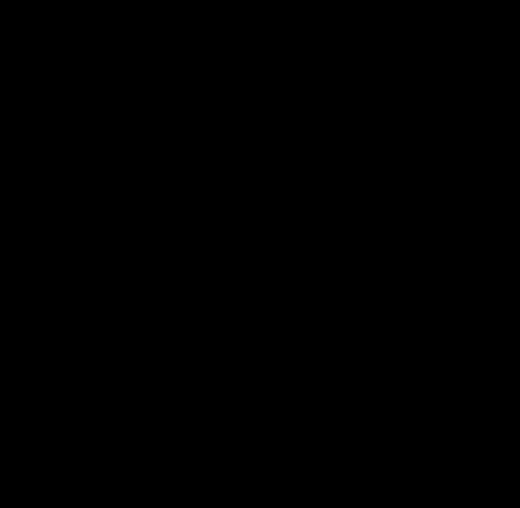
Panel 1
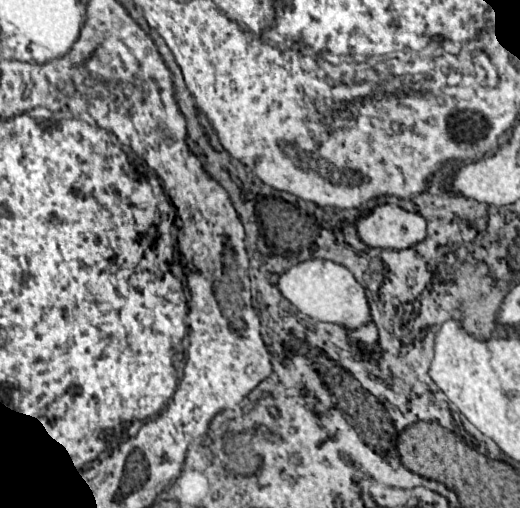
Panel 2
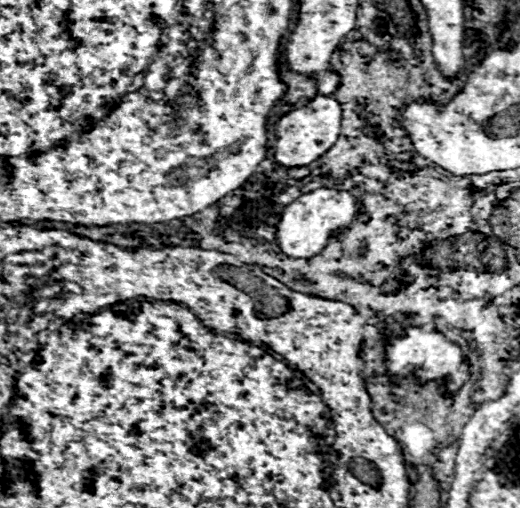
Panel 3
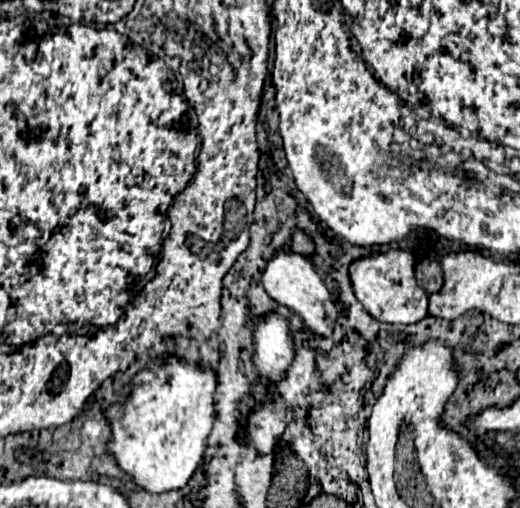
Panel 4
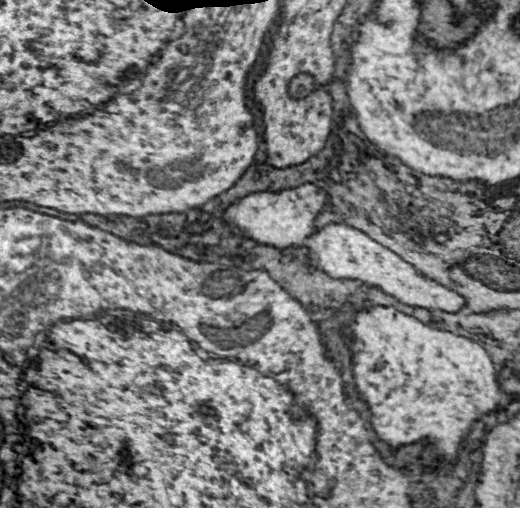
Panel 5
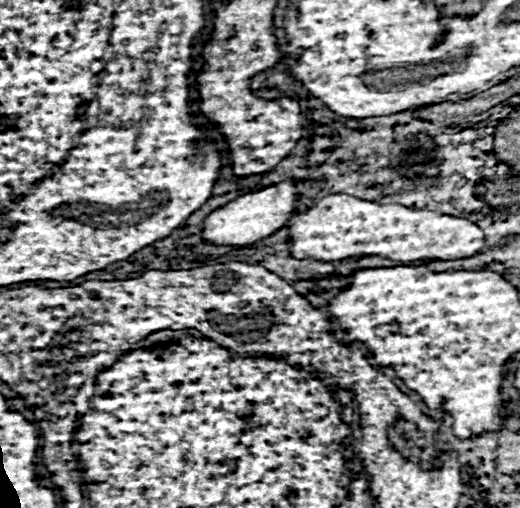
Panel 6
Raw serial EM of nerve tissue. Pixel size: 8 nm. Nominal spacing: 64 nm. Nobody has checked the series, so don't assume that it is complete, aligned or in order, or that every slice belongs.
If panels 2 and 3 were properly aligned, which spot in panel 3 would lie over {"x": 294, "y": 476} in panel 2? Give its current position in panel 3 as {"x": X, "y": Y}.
{"x": 464, "y": 348}

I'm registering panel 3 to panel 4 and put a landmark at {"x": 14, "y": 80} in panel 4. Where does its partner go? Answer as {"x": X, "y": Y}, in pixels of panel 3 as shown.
{"x": 65, "y": 484}

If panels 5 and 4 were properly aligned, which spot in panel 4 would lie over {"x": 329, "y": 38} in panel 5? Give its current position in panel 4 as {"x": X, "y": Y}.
{"x": 477, "y": 307}

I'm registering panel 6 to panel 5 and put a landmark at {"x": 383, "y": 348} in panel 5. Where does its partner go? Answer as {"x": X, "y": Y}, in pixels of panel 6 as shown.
{"x": 397, "y": 309}

